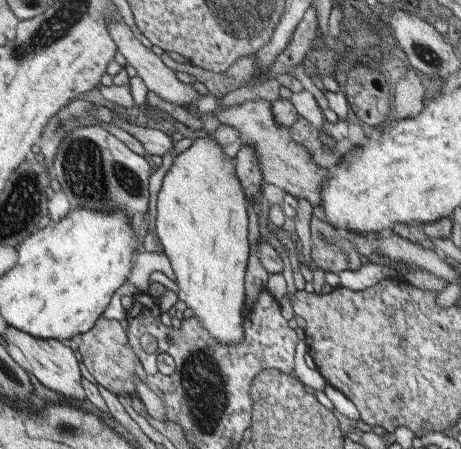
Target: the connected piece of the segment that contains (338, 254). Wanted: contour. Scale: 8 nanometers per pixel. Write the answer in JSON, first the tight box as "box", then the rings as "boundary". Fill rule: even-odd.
{"box":[309,213,360,274],"boundary":[[[316,213],[309,222],[311,260],[322,271],[336,274],[342,270],[355,271],[360,268],[360,254],[347,239],[341,237],[334,226],[330,226]]]}

